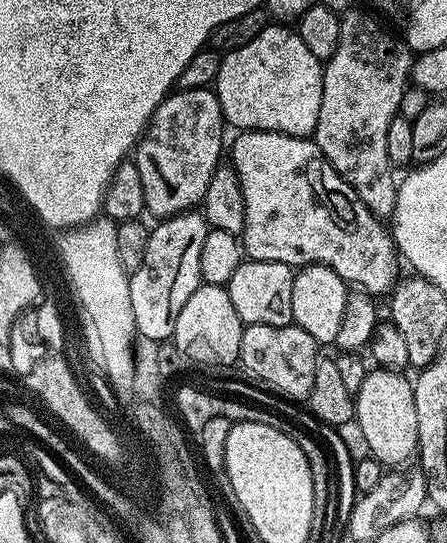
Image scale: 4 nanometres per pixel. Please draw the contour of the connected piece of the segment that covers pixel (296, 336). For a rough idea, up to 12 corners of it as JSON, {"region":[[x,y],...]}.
{"region":[[248,324],[239,363],[270,392],[308,400],[319,344],[302,327]]}

